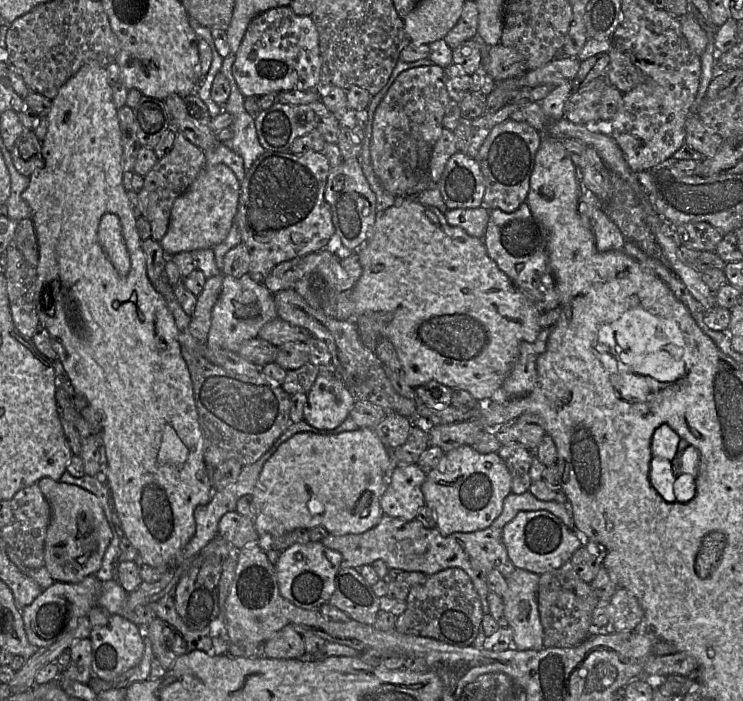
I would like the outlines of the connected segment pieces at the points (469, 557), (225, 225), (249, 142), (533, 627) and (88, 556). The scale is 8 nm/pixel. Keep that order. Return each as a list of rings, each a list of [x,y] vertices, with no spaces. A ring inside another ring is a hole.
[[[526,491],[523,494],[510,493],[504,499],[502,513],[489,527],[483,530],[454,532],[449,536],[442,536],[437,527],[426,528],[416,519],[405,521],[389,515],[383,515],[377,525],[361,534],[341,536],[328,534],[321,542],[325,547],[341,553],[340,569],[372,565],[376,560],[383,560],[390,569],[422,572],[427,576],[448,568],[460,568],[472,580],[481,600],[483,614],[489,614],[487,574],[508,559],[507,549],[502,540],[504,526],[520,511],[536,510],[547,510],[562,520],[571,531],[580,532],[575,527],[572,513],[567,503],[542,501],[529,491]]]
[[[225,164],[204,167],[187,190],[174,202],[168,231],[159,242],[166,255],[213,248],[222,243],[233,225],[240,197],[240,181]]]
[[[230,53],[224,58],[221,72],[230,83],[230,95],[227,102],[223,105],[223,112],[231,114],[232,125],[229,128],[233,131],[233,137],[222,142],[226,147],[237,153],[244,162],[244,169],[247,172],[256,159],[266,150],[259,142],[255,127],[255,117],[250,115],[244,105],[243,94],[233,76],[233,64],[236,54]]]
[[[518,568],[506,577],[507,590],[502,596],[504,615],[513,632],[511,648],[516,650],[544,648],[537,604],[539,578],[538,574]]]
[[[49,477],[40,479],[38,485],[51,507],[44,566],[58,582],[78,583],[89,575],[95,575],[102,566],[103,557],[113,538],[100,499],[80,486]]]

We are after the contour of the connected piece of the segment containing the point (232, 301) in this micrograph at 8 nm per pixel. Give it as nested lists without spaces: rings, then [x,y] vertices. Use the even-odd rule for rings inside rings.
[[[249,274],[241,278],[224,275],[221,293],[212,309],[211,327],[206,346],[208,350],[224,349],[237,353],[243,342],[257,337],[260,329],[276,317],[277,312],[273,294],[263,284],[256,282]]]

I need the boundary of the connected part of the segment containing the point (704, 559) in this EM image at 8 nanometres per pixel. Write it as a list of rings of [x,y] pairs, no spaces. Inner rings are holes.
[[[711,531],[702,540],[695,559],[696,574],[705,579],[718,566],[726,545],[726,537],[720,531]]]

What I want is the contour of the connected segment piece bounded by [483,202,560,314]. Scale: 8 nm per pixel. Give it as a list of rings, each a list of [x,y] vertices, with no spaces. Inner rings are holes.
[[[524,202],[510,213],[500,209],[489,211],[489,220],[483,238],[489,256],[541,314],[559,307],[560,298],[549,265],[545,232],[533,217],[529,205]]]

